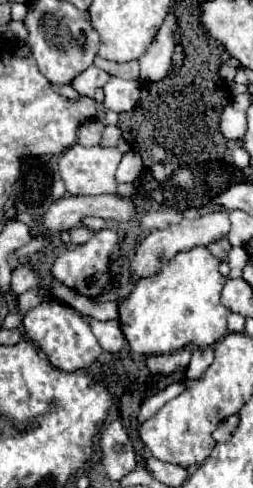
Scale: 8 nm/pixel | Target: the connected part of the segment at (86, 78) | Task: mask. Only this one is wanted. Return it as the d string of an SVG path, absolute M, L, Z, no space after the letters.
M90 66L82 74L78 74L70 84L72 84L72 88L78 94L82 94L82 96L94 96L94 90L102 88L108 82L108 78L110 78L108 72L96 68L96 66Z

